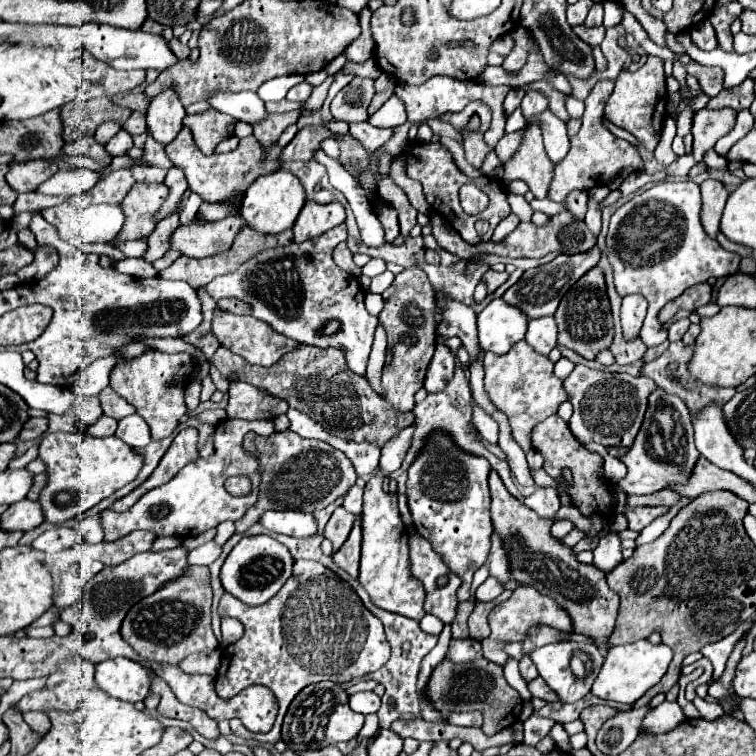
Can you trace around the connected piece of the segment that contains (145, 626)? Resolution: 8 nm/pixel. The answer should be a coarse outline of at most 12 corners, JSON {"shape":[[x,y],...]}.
{"shape":[[209,569],[133,605],[121,635],[171,665],[213,651]]}

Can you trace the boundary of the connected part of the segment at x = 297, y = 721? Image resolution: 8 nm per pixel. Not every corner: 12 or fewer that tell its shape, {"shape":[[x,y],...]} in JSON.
{"shape":[[333,681],[289,705],[281,739],[317,751],[357,737],[365,717]]}

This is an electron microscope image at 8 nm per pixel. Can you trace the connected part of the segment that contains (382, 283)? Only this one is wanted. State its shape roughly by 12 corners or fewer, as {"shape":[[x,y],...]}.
{"shape":[[385,271],[371,279],[369,293],[383,293],[391,281],[393,273]]}

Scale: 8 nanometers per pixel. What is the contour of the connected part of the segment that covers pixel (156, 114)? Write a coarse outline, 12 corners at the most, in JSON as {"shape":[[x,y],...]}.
{"shape":[[173,89],[147,111],[151,137],[167,145],[183,127],[185,107]]}

